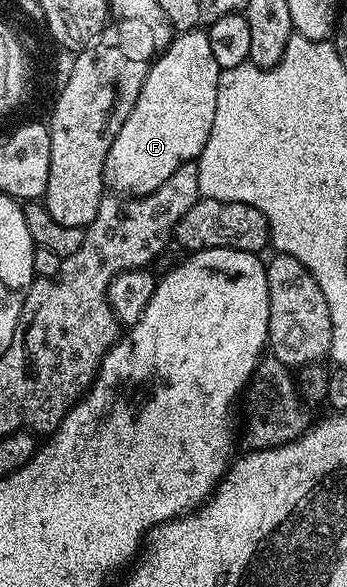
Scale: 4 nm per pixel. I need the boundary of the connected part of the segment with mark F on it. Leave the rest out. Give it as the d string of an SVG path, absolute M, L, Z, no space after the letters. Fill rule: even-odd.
M205 29L183 30L171 37L169 46L151 61L140 96L136 96L136 104L132 112L128 112L128 120L124 120L124 128L116 132L116 140L112 140L112 148L108 148L102 181L109 189L110 186L114 189L111 191L115 195L141 196L156 192L156 188L176 172L176 168L202 155L216 120L219 73L216 56L212 56L210 35Z

